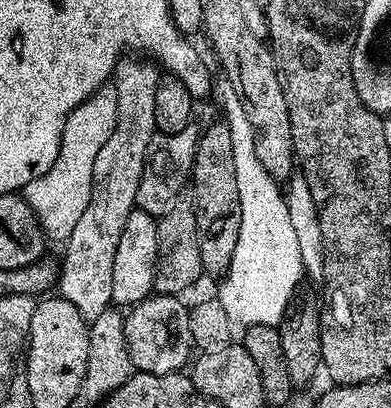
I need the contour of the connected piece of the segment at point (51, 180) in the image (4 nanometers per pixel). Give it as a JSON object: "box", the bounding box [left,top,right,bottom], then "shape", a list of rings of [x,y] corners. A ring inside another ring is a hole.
{"box":[22,85,118,241],"shape":[[[105,85],[100,87],[78,109],[70,113],[66,121],[66,129],[62,133],[62,145],[58,149],[58,161],[50,165],[50,169],[42,177],[30,181],[22,192],[24,200],[30,205],[30,209],[36,214],[36,219],[40,226],[44,228],[49,236],[52,235],[59,241],[67,240],[70,233],[74,233],[74,225],[78,225],[78,220],[82,218],[82,213],[86,213],[86,205],[92,196],[92,178],[94,177],[94,161],[98,157],[98,152],[106,141],[110,141],[110,133],[114,133],[114,125],[118,117],[118,97],[115,86]]]}

